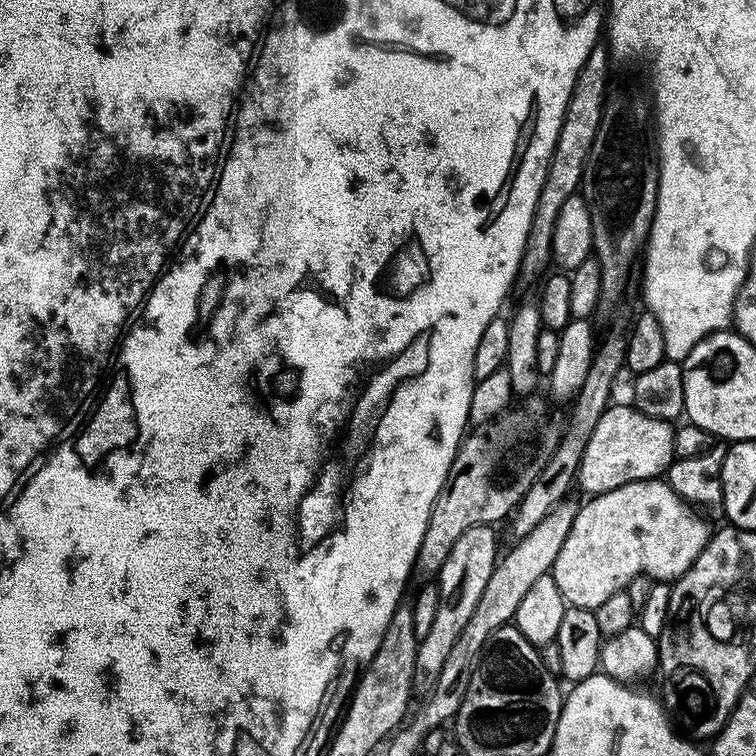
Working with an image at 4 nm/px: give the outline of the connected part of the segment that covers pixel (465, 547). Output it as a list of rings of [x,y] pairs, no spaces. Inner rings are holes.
[[[479,524],[468,528],[458,542],[450,550],[446,562],[442,562],[442,570],[438,574],[438,614],[434,614],[434,626],[426,633],[426,638],[419,640],[417,646],[416,668],[425,672],[428,678],[435,678],[446,666],[446,658],[450,658],[450,650],[454,650],[454,642],[466,630],[472,621],[478,598],[482,598],[482,590],[486,590],[486,582],[490,582],[490,574],[496,569],[498,551],[496,552],[495,527]]]

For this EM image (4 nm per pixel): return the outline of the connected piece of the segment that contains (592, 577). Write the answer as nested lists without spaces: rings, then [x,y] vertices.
[[[663,479],[655,480],[635,480],[626,486],[618,486],[609,492],[603,492],[601,496],[594,496],[585,499],[580,504],[580,513],[574,518],[574,526],[570,526],[570,534],[566,534],[566,542],[562,542],[562,550],[558,550],[558,558],[554,562],[550,575],[554,578],[554,582],[558,586],[558,590],[564,595],[565,605],[574,608],[596,608],[602,606],[604,602],[615,592],[623,591],[628,587],[628,583],[636,574],[645,572],[652,576],[656,582],[672,582],[687,572],[688,567],[696,561],[698,554],[707,546],[710,539],[710,528],[707,528],[698,517],[695,516],[693,509],[685,504],[680,495],[674,491]]]

